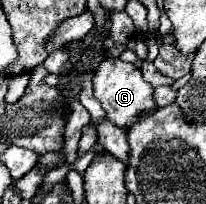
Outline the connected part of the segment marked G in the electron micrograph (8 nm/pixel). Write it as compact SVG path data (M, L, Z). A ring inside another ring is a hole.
M106 56L98 68L94 70L92 76L92 86L94 86L94 98L102 104L102 108L106 110L106 116L110 122L114 122L120 128L130 126L132 120L136 120L136 116L144 114L144 110L154 110L156 104L152 100L152 84L148 84L142 76L142 70L136 68L134 64L126 64L120 58L114 56Z

